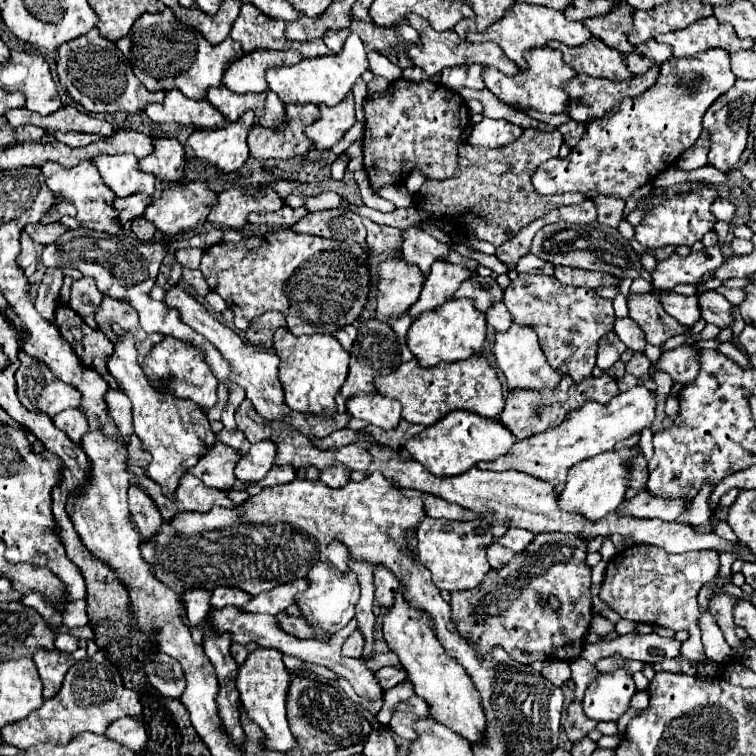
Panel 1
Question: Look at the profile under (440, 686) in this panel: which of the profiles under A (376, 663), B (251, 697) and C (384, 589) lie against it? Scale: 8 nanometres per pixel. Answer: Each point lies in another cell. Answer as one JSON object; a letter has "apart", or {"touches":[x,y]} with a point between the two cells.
{"A":{"touches":[398,657]},"B":"apart","C":{"touches":[394,597]}}

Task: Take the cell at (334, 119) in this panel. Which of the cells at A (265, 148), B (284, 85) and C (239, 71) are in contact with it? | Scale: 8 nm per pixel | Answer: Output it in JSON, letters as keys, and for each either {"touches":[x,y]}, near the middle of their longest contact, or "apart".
{"A":{"touches":[311,124]},"B":{"touches":[333,105]},"C":"apart"}

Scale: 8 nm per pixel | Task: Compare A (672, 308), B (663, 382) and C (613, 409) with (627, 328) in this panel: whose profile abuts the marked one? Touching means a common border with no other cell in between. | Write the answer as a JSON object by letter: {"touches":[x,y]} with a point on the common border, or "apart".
{"A":"apart","B":"apart","C":"apart"}

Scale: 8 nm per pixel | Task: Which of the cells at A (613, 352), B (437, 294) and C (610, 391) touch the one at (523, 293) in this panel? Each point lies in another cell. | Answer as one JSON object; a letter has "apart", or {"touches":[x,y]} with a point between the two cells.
{"A":{"touches":[597,345]},"B":"apart","C":{"touches":[574,378]}}

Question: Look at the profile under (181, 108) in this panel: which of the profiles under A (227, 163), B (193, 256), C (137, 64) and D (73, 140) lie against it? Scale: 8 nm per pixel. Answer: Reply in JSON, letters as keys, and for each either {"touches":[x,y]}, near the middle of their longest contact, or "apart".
{"A":{"touches":[211,128]},"B":"apart","C":{"touches":[185,94]},"D":"apart"}

